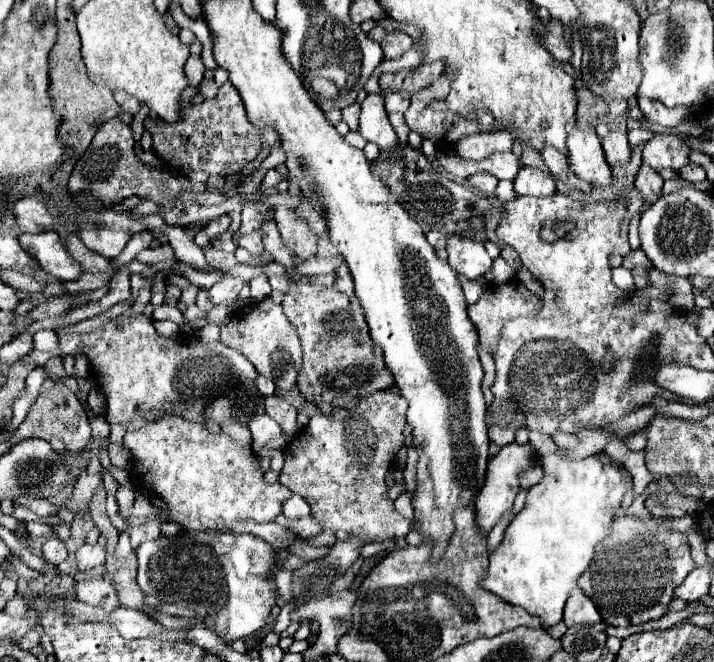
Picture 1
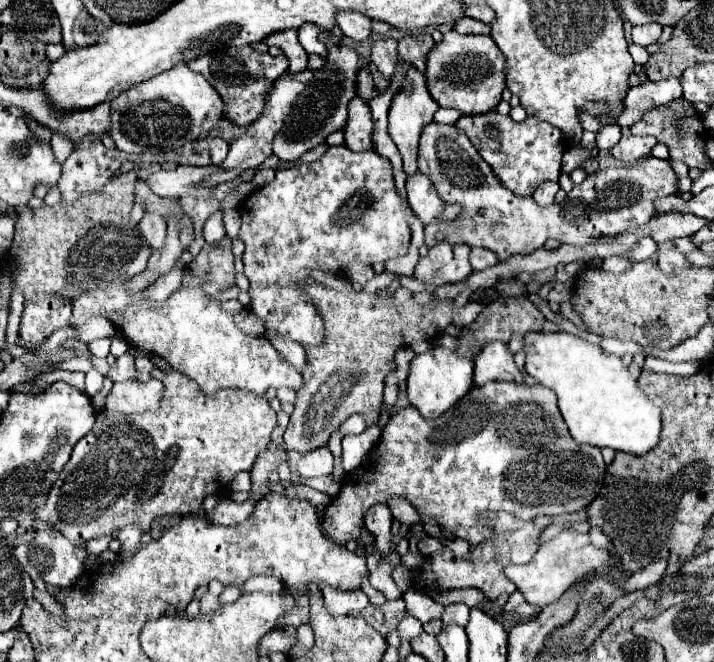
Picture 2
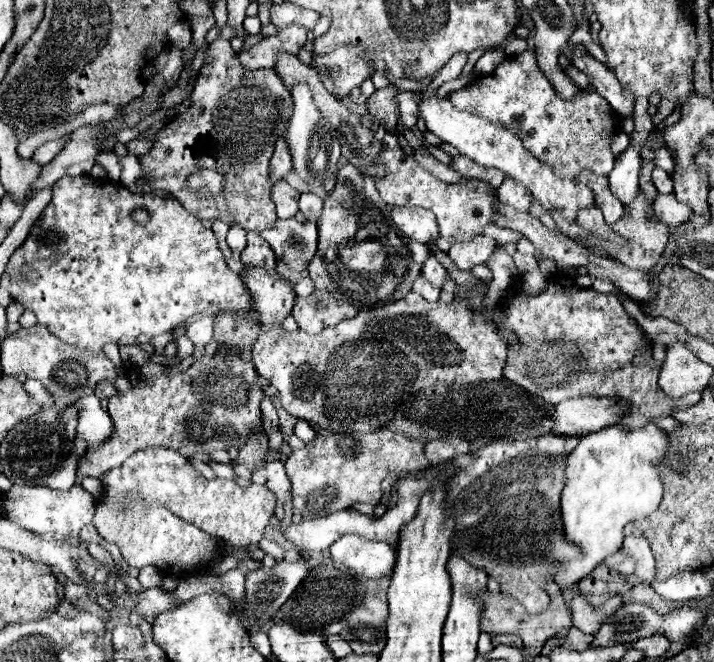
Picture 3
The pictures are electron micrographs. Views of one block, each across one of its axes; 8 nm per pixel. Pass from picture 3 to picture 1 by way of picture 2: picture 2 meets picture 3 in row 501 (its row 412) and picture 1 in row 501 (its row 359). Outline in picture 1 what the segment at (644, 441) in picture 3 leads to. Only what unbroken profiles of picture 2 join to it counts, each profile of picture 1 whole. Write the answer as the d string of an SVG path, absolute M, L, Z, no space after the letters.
M552 442L544 450L542 468L546 472L546 478L528 490L524 508L510 522L502 542L490 554L488 574L480 582L484 590L496 594L504 602L520 606L532 616L538 616L542 628L548 630L562 620L564 604L570 592L576 588L576 580L582 576L582 572L590 566L594 558L594 546L608 534L612 518L626 494L626 484L624 468L602 464L596 456L590 456L586 460L566 460L562 456L562 450L556 448L556 444Z

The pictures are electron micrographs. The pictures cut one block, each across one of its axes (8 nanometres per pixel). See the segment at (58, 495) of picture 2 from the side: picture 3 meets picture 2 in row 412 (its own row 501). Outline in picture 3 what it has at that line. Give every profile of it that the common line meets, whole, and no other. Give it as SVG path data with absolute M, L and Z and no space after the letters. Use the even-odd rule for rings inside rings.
M146 448L102 476L102 496L96 506L94 524L82 528L80 540L90 544L104 538L116 544L124 560L134 568L156 566L160 570L180 570L184 576L190 576L196 568L206 568L216 560L236 558L238 570L254 572L262 568L262 562L254 560L250 550L242 548L256 546L264 538L274 508L276 496L266 486L250 484L242 488L226 478L208 480L188 458L174 450ZM224 540L240 550L230 550Z

